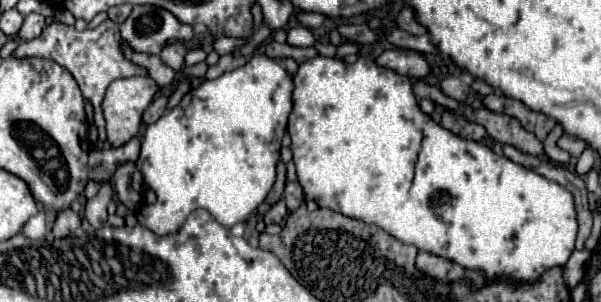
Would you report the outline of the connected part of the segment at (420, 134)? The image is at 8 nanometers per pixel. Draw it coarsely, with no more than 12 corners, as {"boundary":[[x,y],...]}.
{"boundary":[[294,77],[308,199],[488,281],[566,265],[566,187],[456,139],[410,79]]}

